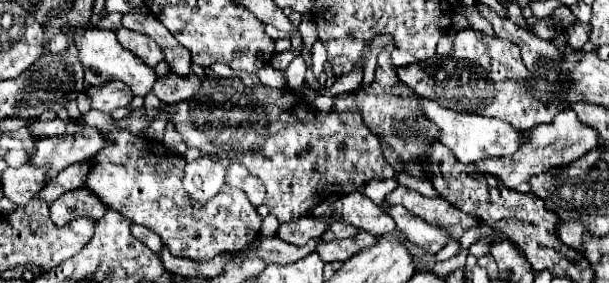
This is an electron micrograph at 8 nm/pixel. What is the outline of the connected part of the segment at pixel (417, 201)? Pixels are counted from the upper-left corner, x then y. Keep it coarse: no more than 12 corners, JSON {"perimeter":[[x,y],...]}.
{"perimeter":[[403,185],[385,207],[403,205],[431,225],[459,239],[479,221],[447,199],[429,199]]}

